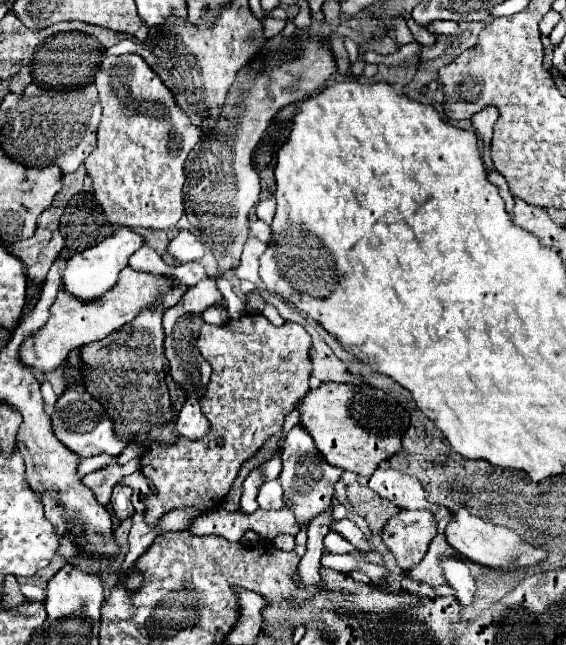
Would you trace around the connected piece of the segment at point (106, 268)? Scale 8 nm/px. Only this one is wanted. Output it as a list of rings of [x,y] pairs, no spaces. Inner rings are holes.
[[[117,228],[115,234],[105,238],[101,244],[87,248],[83,252],[77,252],[73,258],[67,260],[67,266],[61,276],[61,280],[63,280],[61,288],[85,304],[101,300],[101,296],[117,284],[117,276],[127,266],[129,256],[133,252],[137,252],[141,246],[143,246],[143,238],[139,234],[131,232],[129,228]]]

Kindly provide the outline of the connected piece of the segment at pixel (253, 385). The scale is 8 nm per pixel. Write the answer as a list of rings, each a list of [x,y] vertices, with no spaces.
[[[243,314],[239,320],[229,320],[223,326],[201,324],[197,348],[201,356],[213,366],[211,382],[199,400],[201,412],[209,420],[211,430],[199,440],[187,440],[179,436],[173,444],[153,442],[149,448],[145,448],[141,456],[141,472],[153,484],[153,494],[145,498],[145,522],[149,526],[157,526],[157,522],[173,508],[210,508],[220,503],[228,494],[243,462],[249,460],[275,432],[281,430],[285,416],[309,392],[311,336],[295,322],[285,322],[283,326],[275,328],[261,314]]]

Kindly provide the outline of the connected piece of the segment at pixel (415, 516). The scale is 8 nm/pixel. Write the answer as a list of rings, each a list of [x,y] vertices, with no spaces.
[[[401,510],[383,528],[381,540],[405,570],[421,562],[429,542],[437,534],[435,514],[429,510]]]

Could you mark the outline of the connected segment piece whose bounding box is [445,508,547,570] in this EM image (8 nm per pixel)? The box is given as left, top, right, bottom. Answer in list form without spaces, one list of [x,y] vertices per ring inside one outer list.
[[[459,508],[457,512],[453,512],[453,520],[445,530],[447,534],[447,542],[467,560],[481,564],[481,566],[489,566],[489,568],[525,568],[525,566],[533,566],[533,564],[541,564],[547,560],[547,552],[543,548],[533,548],[531,544],[523,542],[519,538],[517,532],[509,530],[509,528],[501,528],[497,524],[485,522],[479,516],[469,514],[465,508]]]

